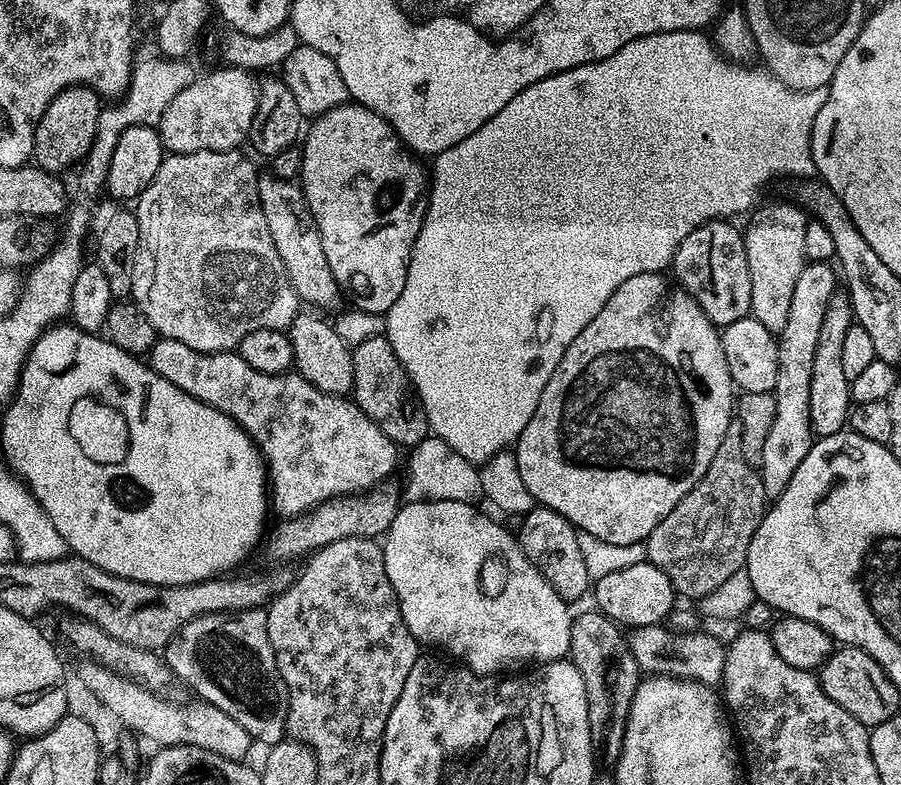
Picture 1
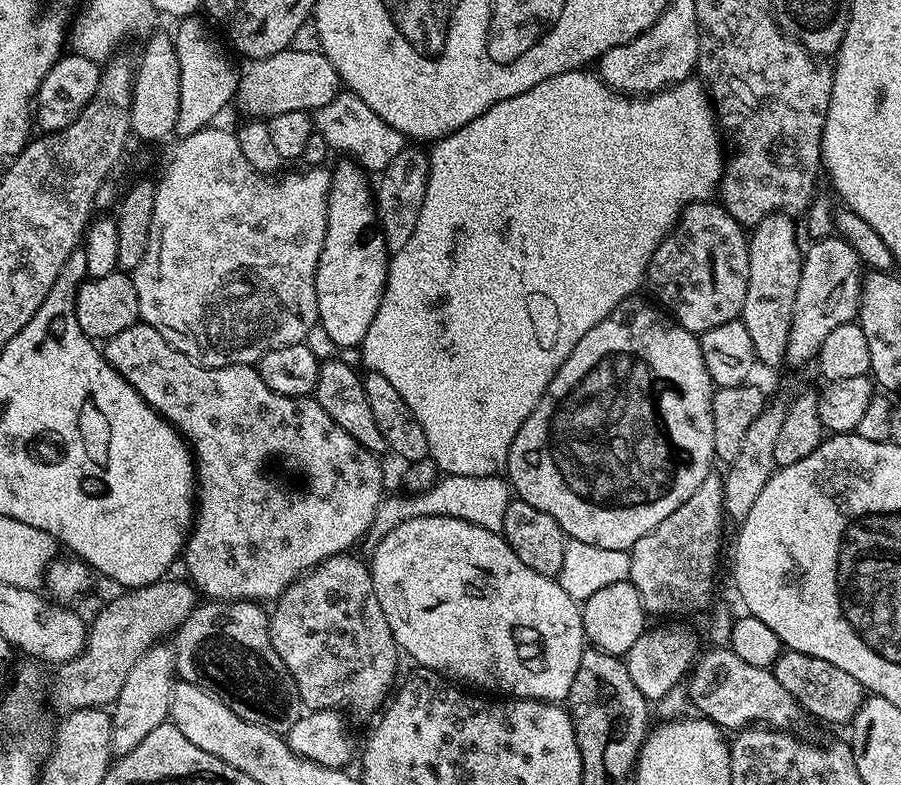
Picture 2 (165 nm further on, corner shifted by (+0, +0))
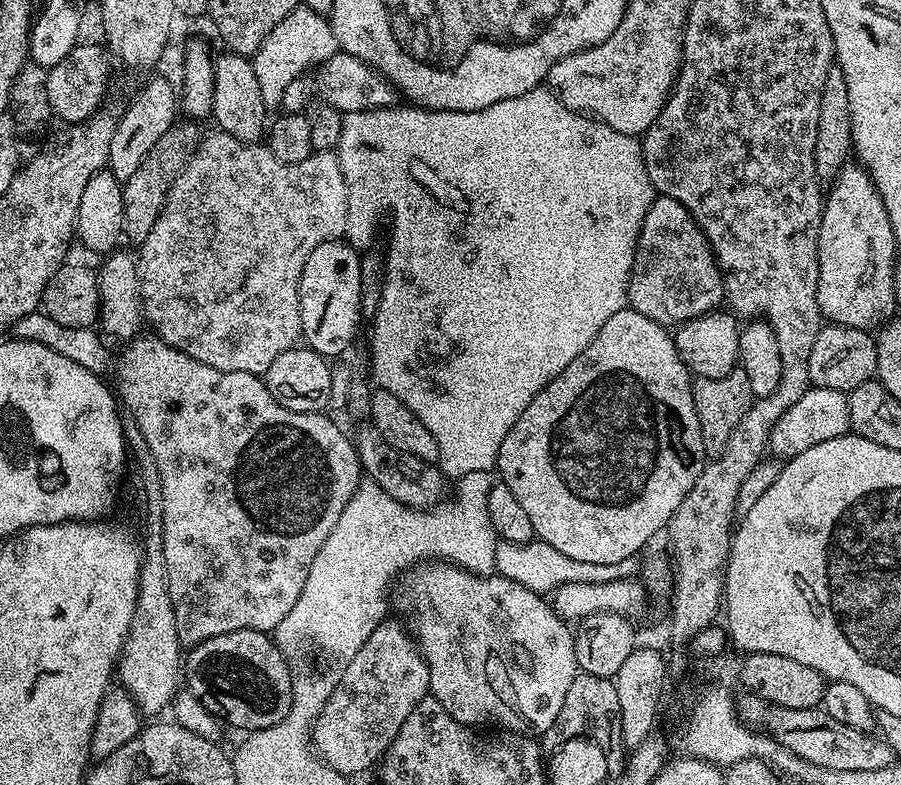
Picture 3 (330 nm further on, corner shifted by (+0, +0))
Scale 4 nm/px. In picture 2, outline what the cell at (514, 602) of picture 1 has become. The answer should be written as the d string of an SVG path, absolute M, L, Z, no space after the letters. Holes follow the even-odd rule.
M419 516L404 520L394 530L375 541L376 549L372 552L370 567L372 581L378 602L382 606L382 614L386 614L386 622L390 622L390 630L396 639L396 647L405 657L417 660L420 668L429 668L445 678L451 678L464 686L477 684L480 688L489 688L492 694L503 694L508 698L522 700L546 700L549 702L567 701L570 686L574 686L574 674L578 674L578 662L586 647L584 623L580 613L581 605L566 590L562 590L559 579L538 574L538 570L530 570L518 554L504 541L503 535L491 532L469 520L453 516Z

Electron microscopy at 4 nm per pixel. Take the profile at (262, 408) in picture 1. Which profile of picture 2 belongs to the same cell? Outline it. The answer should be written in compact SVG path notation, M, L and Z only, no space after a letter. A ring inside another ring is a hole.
M138 322L122 334L114 334L114 338L103 341L102 351L104 357L138 390L138 394L154 409L163 416L168 423L173 424L177 432L188 442L194 457L194 519L192 531L188 534L188 540L184 544L182 553L182 565L188 573L187 579L201 597L208 600L255 600L257 602L275 601L277 596L282 595L296 579L310 571L315 564L322 563L326 558L338 556L349 551L351 544L356 544L364 535L369 535L372 523L376 521L376 511L382 497L385 495L384 472L380 469L377 453L368 452L312 396L287 396L278 394L262 382L259 371L250 364L235 364L234 366L222 366L221 368L207 368L201 364L195 364L186 354L182 354L154 326Z

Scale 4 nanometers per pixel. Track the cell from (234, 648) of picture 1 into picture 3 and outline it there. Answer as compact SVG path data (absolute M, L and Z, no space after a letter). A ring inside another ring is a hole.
M234 630L187 649L182 680L206 710L225 724L255 730L282 722L292 709L292 670L269 633Z

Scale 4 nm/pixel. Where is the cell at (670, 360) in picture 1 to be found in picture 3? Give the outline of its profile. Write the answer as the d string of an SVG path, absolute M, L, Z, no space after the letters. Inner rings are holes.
M626 306L611 315L602 323L602 330L594 334L590 346L562 370L552 381L545 386L533 401L522 410L522 418L510 427L510 434L502 441L502 450L498 450L495 471L500 472L499 479L518 498L522 510L530 517L530 526L536 531L535 539L549 544L557 557L573 560L574 562L590 562L594 566L600 564L620 564L628 560L647 540L652 540L656 535L663 533L672 521L672 515L682 506L686 494L698 482L698 474L702 474L706 463L704 447L702 446L702 426L698 426L698 410L694 410L692 397L692 381L688 367L676 349L673 333L667 327L650 318L646 314L638 314L631 306Z

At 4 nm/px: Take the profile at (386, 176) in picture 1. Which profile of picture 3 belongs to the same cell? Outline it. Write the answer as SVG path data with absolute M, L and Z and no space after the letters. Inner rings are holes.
M343 239L327 240L318 246L314 246L314 250L310 250L310 258L306 258L306 266L302 266L302 278L300 279L300 335L304 336L309 342L309 348L316 351L319 356L325 358L336 358L341 354L349 351L352 339L356 336L356 331L362 325L362 317L360 314L360 262L362 256L357 249L353 248L351 244L345 242Z

